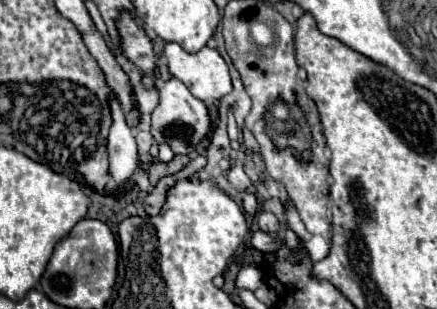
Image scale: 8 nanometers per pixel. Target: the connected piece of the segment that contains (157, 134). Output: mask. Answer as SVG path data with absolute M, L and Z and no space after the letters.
M171 77L159 87L159 103L151 113L151 135L157 145L167 143L175 155L191 155L197 151L197 145L205 139L209 129L211 119L205 103L195 99L179 79Z

